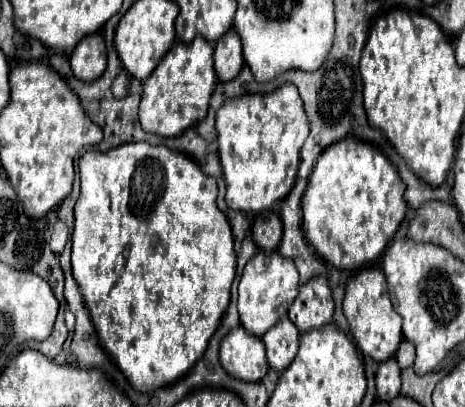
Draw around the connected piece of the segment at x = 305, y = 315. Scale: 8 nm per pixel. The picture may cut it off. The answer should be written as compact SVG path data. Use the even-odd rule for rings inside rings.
M316 276L308 280L308 284L300 286L300 296L296 296L296 304L292 304L288 318L300 330L300 334L322 328L332 322L334 300L328 288L326 276Z

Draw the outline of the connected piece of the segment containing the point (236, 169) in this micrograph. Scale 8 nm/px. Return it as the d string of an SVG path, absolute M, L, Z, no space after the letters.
M292 84L270 94L244 94L228 100L216 116L218 154L226 180L228 206L240 212L266 212L294 186L300 148L308 136L308 118Z

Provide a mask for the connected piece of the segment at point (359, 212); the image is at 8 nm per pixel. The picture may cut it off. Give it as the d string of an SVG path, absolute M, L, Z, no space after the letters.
M348 136L332 144L332 148L326 148L314 166L308 188L302 196L302 230L318 256L322 256L326 262L340 270L360 270L384 252L400 222L404 220L406 210L408 206L404 202L404 184L392 162L372 144Z

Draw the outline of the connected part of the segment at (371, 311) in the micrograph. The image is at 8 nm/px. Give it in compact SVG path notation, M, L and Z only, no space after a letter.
M364 268L346 284L344 314L348 318L354 340L364 356L370 356L376 362L384 362L396 354L402 342L402 318L390 302L388 286L380 268Z

